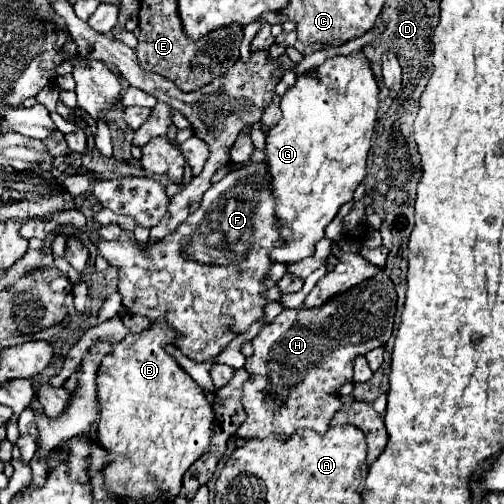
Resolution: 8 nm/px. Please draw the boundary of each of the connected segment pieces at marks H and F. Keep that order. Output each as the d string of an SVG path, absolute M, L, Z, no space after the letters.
M385 272L335 296L323 308L283 310L253 340L253 356L245 370L251 374L243 384L241 404L247 412L249 438L257 432L289 438L297 430L309 428L325 434L333 414L339 410L339 388L351 382L353 360L373 348L385 346L391 338L397 292Z
M257 162L247 168L227 174L221 182L213 184L199 210L195 210L177 230L165 240L153 246L141 246L137 242L105 242L99 240L99 250L111 266L121 270L117 292L121 294L121 304L129 314L145 316L151 324L161 316L177 332L173 346L177 346L187 358L195 362L207 362L215 358L237 334L243 334L253 322L257 322L265 308L265 288L261 286L263 276L273 266L269 252L281 244L277 218L273 214L275 200L271 194L271 180L267 174L267 164Z

